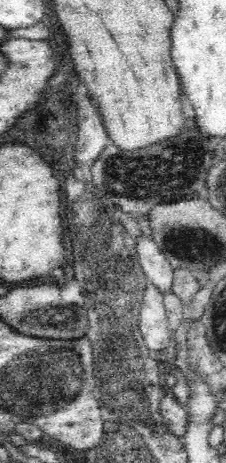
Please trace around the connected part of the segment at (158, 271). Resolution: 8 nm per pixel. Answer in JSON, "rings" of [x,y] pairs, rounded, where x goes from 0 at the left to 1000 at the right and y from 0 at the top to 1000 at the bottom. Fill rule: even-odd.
{"rings":[[[615,505],[597,512],[602,544],[628,581],[712,631],[757,624],[765,577],[752,575],[735,551],[704,538],[673,510]]]}

